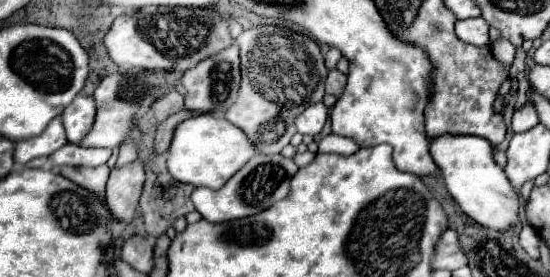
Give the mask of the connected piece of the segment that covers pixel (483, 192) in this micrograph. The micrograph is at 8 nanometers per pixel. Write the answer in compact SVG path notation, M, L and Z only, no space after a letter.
M441 135L429 141L431 157L445 181L447 191L459 203L463 213L489 229L509 229L519 221L519 197L507 175L493 159L493 147L487 139L475 135Z

